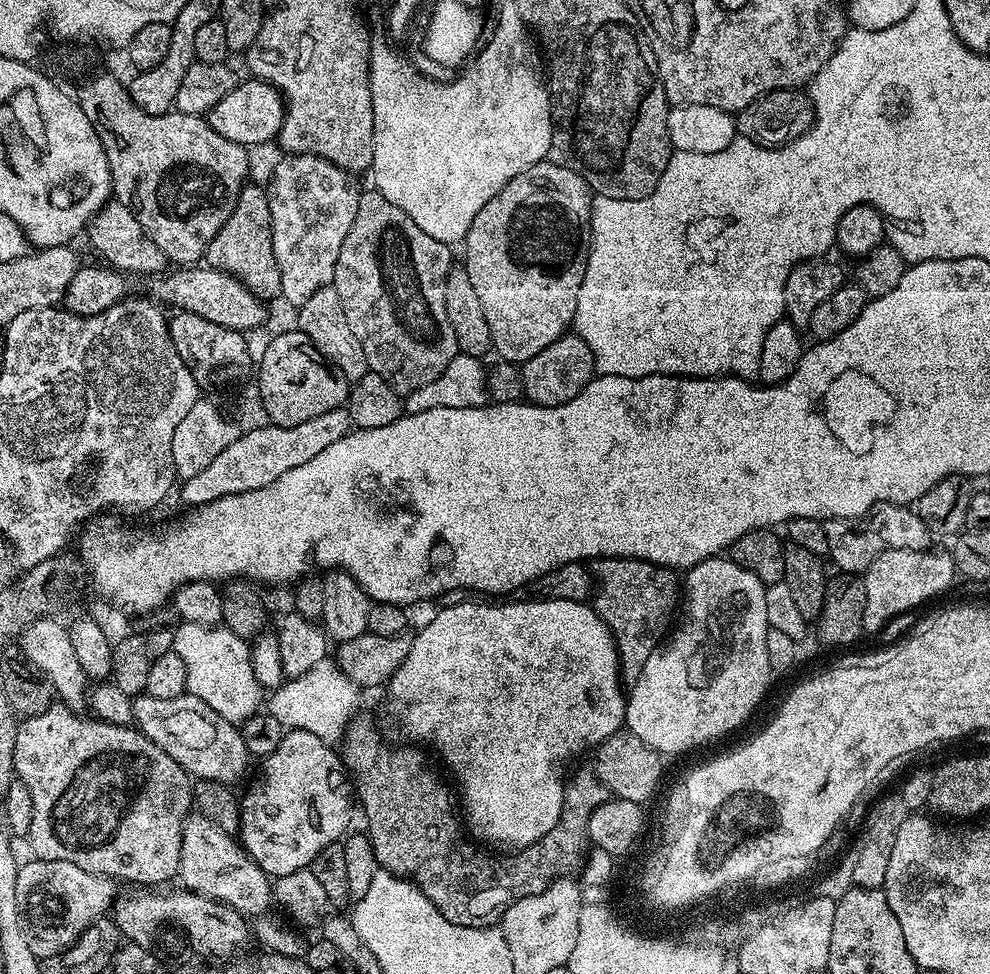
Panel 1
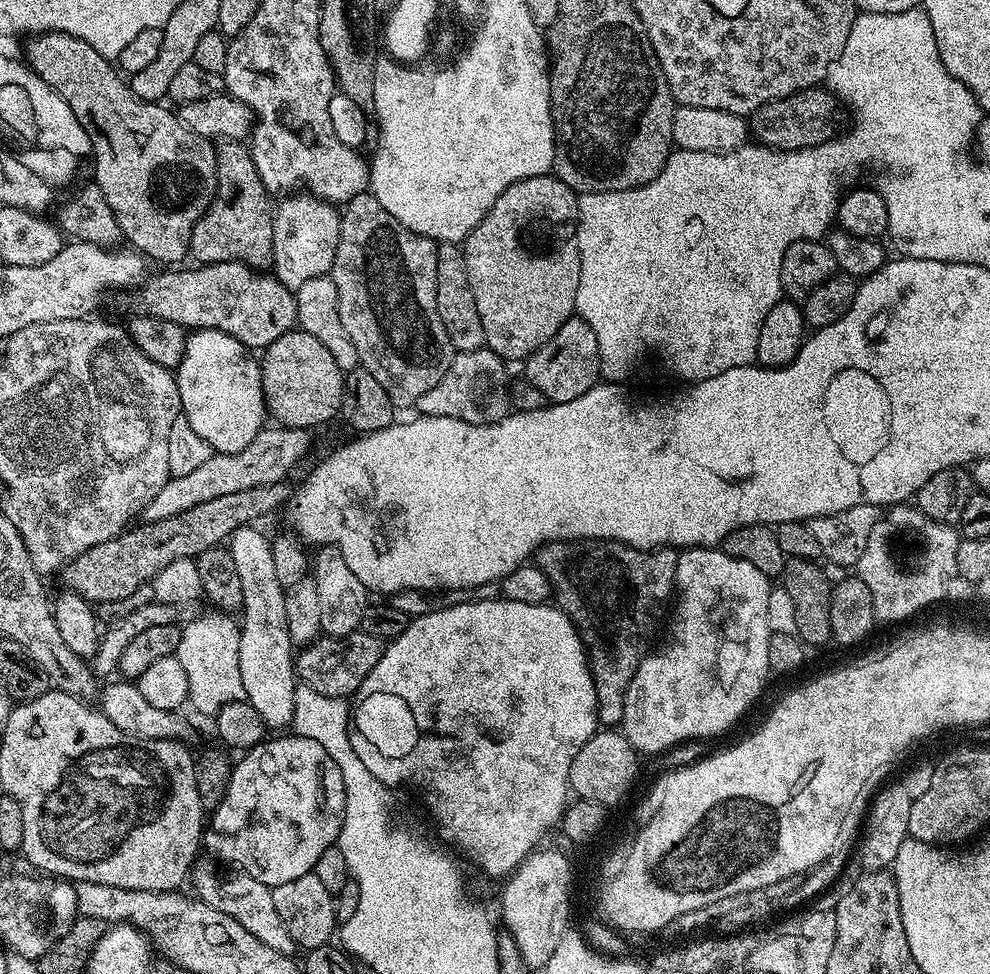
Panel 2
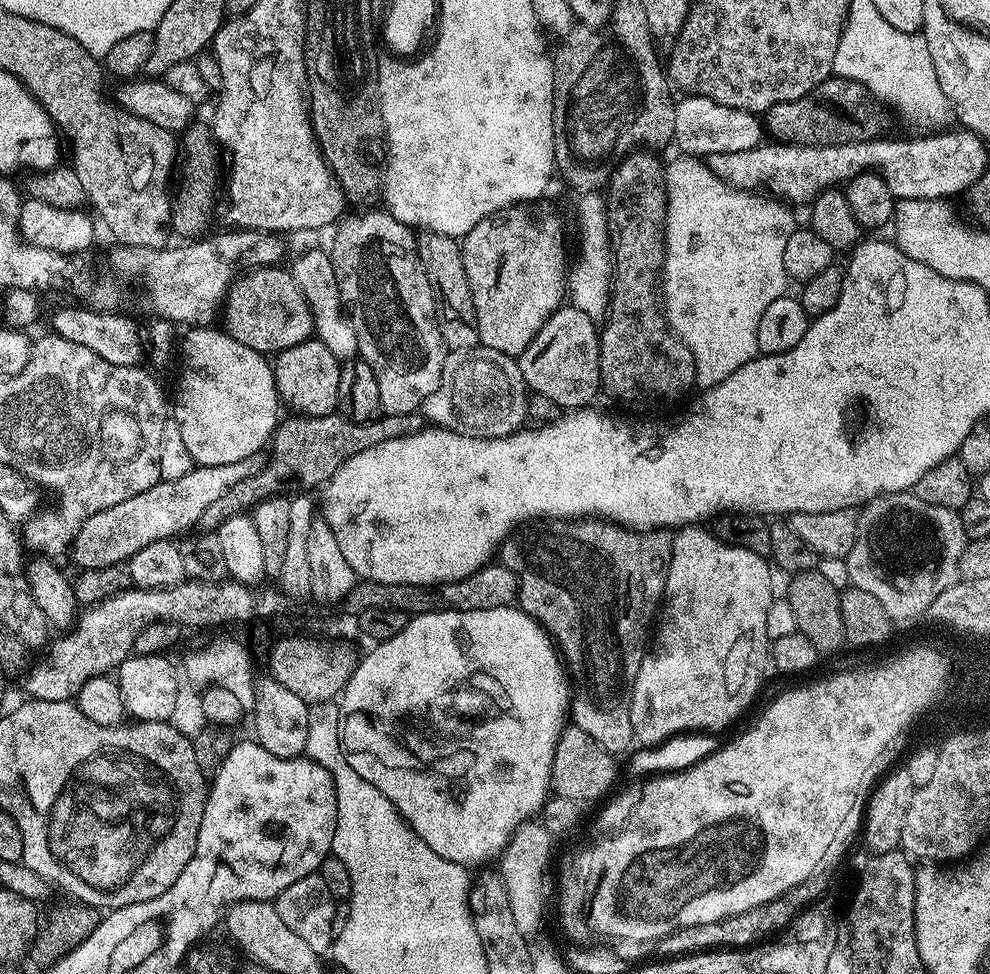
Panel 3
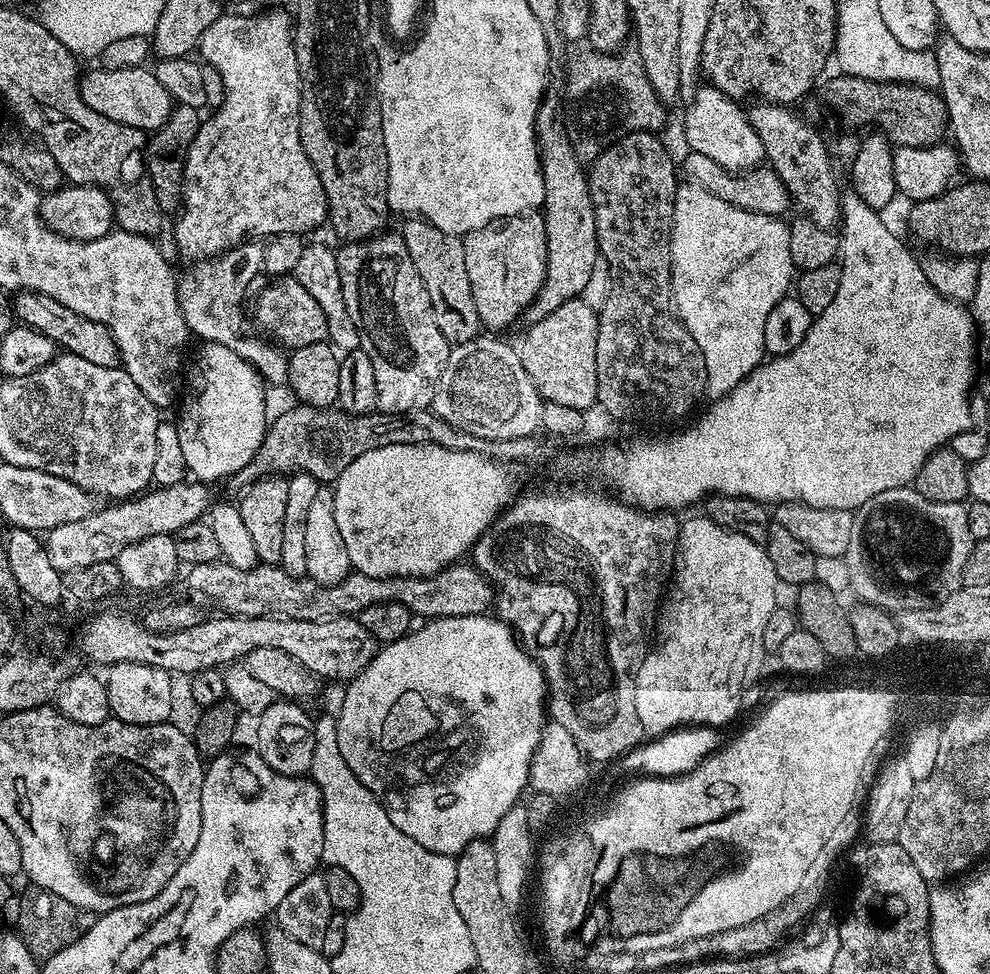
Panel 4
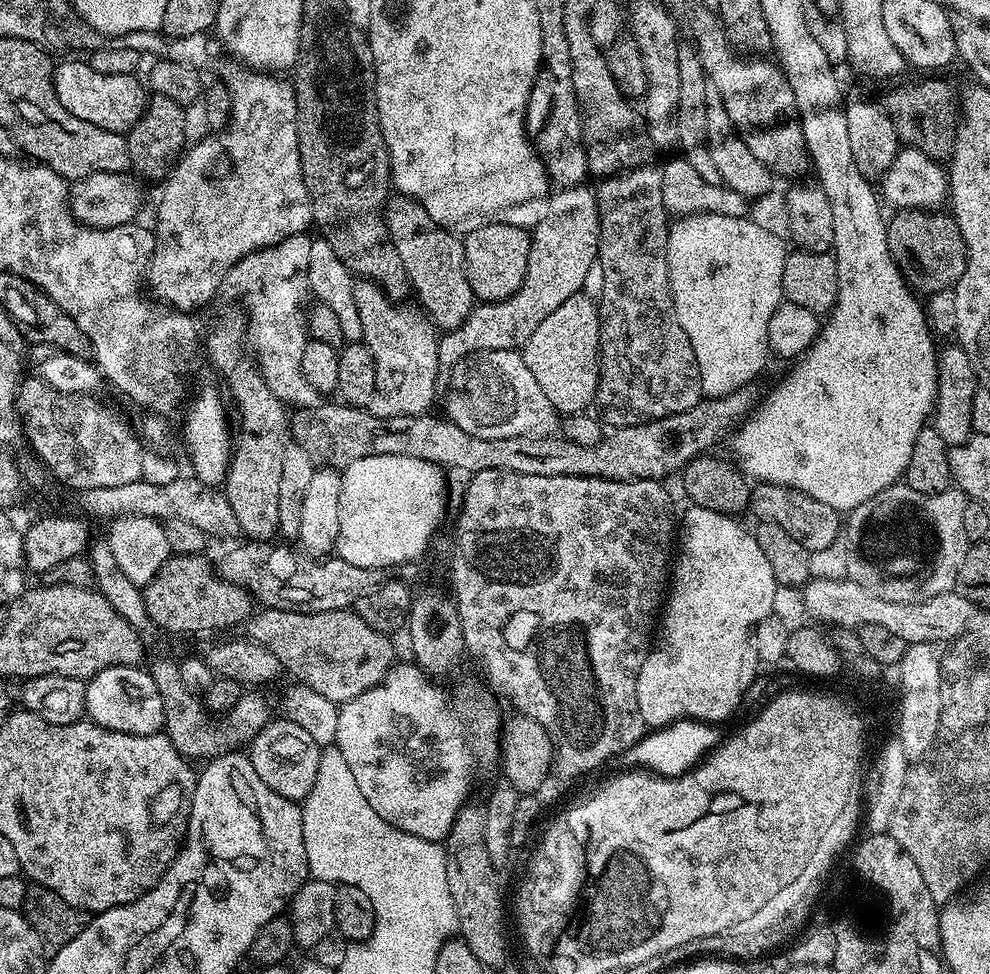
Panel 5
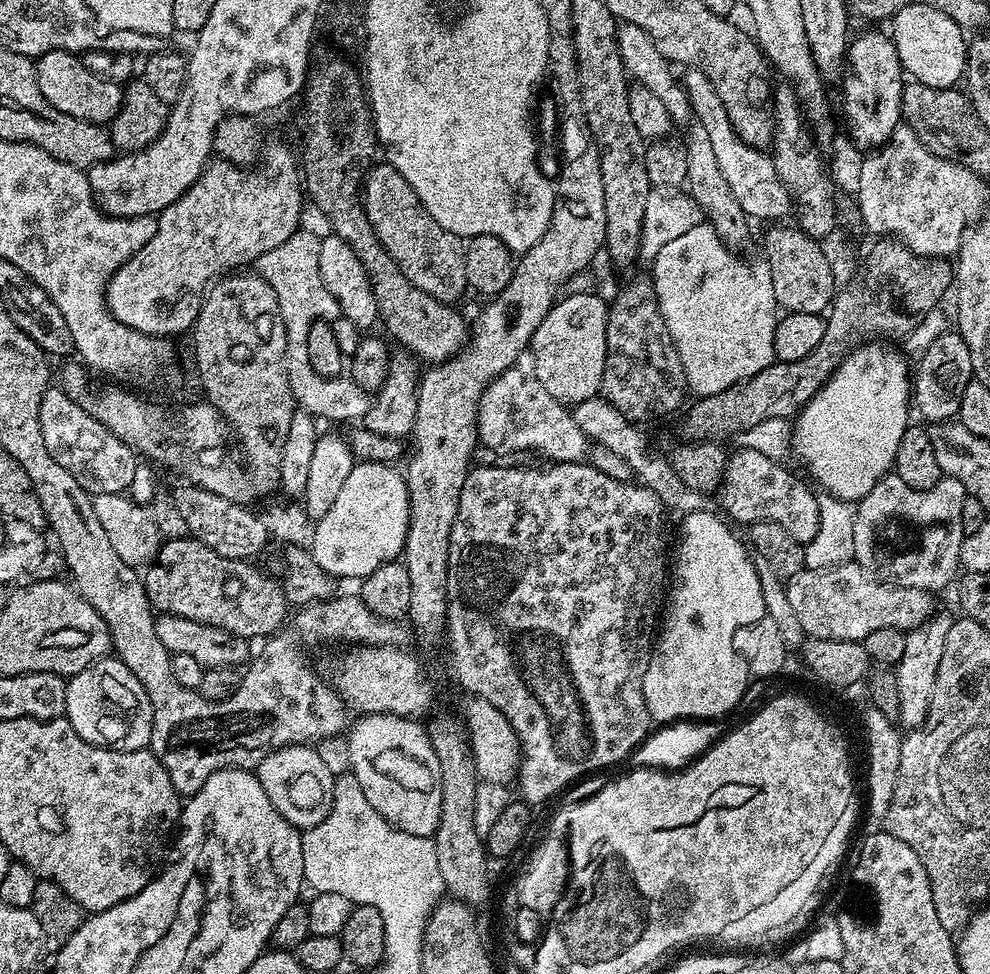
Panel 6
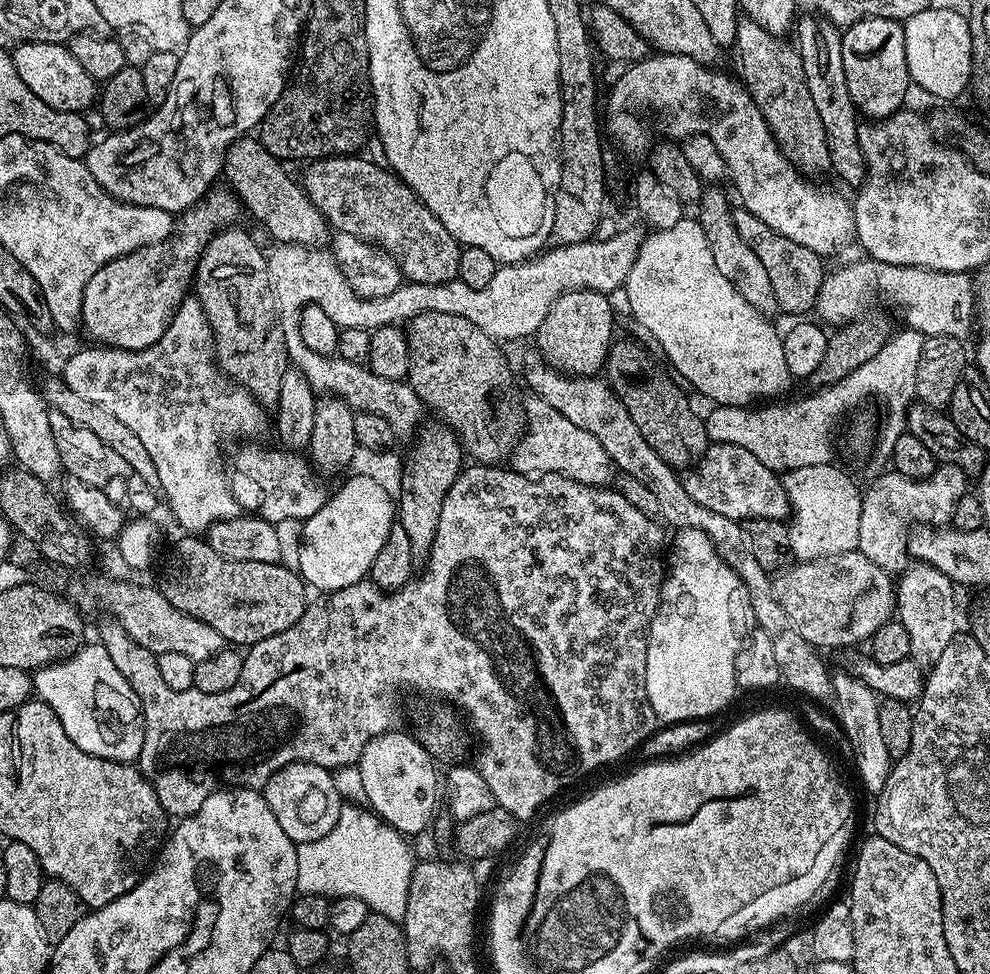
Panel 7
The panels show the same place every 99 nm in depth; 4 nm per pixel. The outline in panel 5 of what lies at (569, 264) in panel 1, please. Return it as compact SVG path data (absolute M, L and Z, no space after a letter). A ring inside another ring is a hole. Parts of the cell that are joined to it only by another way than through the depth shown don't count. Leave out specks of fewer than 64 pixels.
M487 224L467 233L463 241L466 278L477 301L505 300L514 294L514 290L518 290L518 286L522 286L532 241L527 229L515 228L509 224Z

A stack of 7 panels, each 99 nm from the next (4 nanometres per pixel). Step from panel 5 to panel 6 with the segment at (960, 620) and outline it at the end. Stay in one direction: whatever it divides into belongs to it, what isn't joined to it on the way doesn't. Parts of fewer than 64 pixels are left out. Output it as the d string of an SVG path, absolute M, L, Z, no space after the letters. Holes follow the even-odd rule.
M854 562L833 568L805 568L786 584L791 609L812 638L858 640L874 630L893 628L907 633L922 626L937 611L933 593L921 588L900 588L878 580Z

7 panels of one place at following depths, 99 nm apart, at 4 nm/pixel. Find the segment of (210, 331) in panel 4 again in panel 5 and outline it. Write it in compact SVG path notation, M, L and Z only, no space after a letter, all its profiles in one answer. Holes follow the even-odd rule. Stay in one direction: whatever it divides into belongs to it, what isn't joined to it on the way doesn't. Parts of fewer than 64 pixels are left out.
M301 234L246 254L226 274L219 291L221 297L244 303L247 347L274 398L292 410L314 408L322 403L322 393L314 390L300 373L302 350L306 350L310 339L306 309L310 304L308 271L312 241L311 235Z

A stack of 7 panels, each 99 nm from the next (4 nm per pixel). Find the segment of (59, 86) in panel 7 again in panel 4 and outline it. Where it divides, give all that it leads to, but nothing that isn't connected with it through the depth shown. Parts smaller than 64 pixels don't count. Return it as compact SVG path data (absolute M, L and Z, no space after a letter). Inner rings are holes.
M99 66L93 68L93 72L88 72L85 76L83 73L79 77L80 97L82 102L86 102L86 106L90 106L90 110L102 114L102 118L110 118L110 122L122 122L122 126L134 126L145 134L155 132L157 128L163 126L166 118L170 118L174 101L170 98L170 94L166 94L166 89L162 87L162 82L158 82L156 73L151 67L141 66L126 70L106 70Z

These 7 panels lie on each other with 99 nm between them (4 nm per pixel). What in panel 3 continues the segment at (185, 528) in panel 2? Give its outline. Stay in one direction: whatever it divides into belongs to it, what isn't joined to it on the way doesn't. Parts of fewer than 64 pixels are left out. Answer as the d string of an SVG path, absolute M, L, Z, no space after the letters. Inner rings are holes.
M411 412L408 416L386 416L381 414L375 420L367 420L366 422L354 422L343 414L333 414L330 416L298 416L292 414L289 417L288 421L285 419L277 427L270 441L272 458L270 456L267 459L261 472L254 474L250 478L246 478L242 482L238 482L238 486L230 486L226 490L226 494L222 494L222 498L218 498L218 502L206 506L206 511L202 514L198 525L201 533L215 532L217 528L220 528L230 518L251 513L256 505L263 503L264 500L271 499L272 496L296 494L301 490L312 490L308 488L317 487L316 489L319 489L328 483L331 476L345 462L350 458L354 458L354 454L362 454L362 450L370 450L370 446L378 446L378 442L386 442L390 438L402 438L403 436L409 436L410 434L419 432L426 424L420 412Z

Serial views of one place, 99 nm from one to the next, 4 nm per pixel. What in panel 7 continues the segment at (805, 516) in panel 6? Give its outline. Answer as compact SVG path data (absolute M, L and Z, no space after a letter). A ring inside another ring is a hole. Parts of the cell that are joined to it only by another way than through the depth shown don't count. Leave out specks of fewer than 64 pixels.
M709 443L704 457L682 476L686 494L731 520L746 521L750 518L770 518L787 521L790 516L790 497L784 481L768 469L748 450L741 446Z

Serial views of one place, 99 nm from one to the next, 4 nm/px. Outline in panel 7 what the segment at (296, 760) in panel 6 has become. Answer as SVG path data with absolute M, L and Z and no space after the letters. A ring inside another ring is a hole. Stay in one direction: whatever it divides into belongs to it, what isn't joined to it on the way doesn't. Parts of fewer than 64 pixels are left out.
M291 764L278 770L262 789L262 795L270 810L274 810L274 818L278 818L278 826L282 826L286 838L295 844L314 842L330 834L342 807L338 790L332 785L332 772L313 764Z

